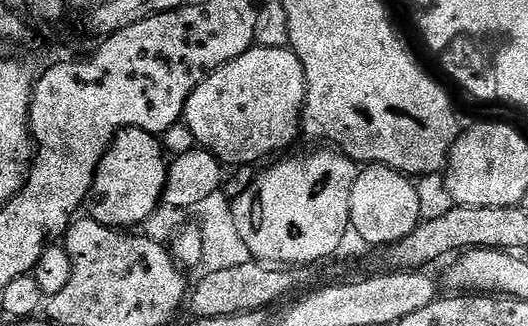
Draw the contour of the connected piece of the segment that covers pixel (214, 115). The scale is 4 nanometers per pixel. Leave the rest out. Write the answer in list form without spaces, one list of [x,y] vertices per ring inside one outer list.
[[[256,46],[209,74],[193,90],[183,120],[196,145],[219,157],[224,165],[255,164],[300,135],[306,102],[307,79],[297,54],[290,47]]]

